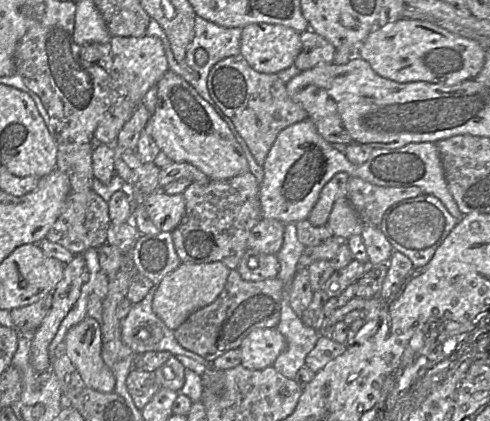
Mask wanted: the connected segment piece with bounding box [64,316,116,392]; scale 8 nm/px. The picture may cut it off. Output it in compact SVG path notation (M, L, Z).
M86 316L67 332L66 353L84 383L101 392L112 392L116 377L101 356L102 325L95 318Z

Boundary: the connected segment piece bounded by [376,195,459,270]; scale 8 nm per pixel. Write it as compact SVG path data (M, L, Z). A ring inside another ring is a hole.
M421 195L403 200L391 206L384 214L379 228L392 245L393 251L407 256L415 270L425 267L437 248L450 234L459 220L454 218L439 199L432 195Z

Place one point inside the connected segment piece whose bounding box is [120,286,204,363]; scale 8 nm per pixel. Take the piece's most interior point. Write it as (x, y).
(142, 330)

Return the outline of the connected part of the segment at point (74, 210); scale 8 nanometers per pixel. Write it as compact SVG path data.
M92 189L87 192L70 193L61 214L46 234L45 239L60 244L74 254L82 254L87 249L106 243L107 230L111 223L108 202Z

